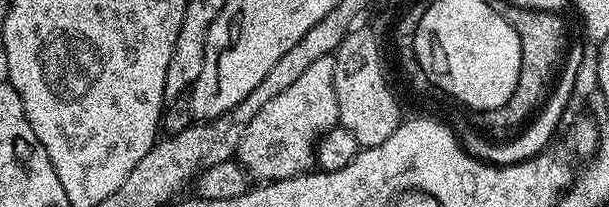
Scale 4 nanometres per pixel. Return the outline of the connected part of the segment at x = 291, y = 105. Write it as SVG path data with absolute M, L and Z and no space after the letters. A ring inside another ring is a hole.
M331 54L323 56L323 60L315 60L315 64L311 64L311 68L307 68L307 72L303 72L295 84L291 84L291 88L279 92L275 100L267 100L267 104L259 108L236 152L245 170L265 178L261 180L278 182L314 169L315 151L321 136L339 122L339 100L335 90L336 62L336 57Z

